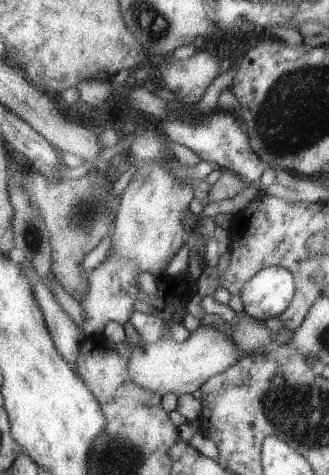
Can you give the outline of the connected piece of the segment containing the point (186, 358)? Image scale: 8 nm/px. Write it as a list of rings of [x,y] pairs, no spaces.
[[[130,321],[122,327],[126,333],[126,344],[123,349],[129,356],[129,363],[127,363],[129,379],[137,387],[145,391],[153,391],[161,396],[168,393],[193,394],[203,386],[206,380],[227,371],[233,363],[243,357],[229,337],[225,337],[221,331],[207,325],[200,325],[183,343],[177,343],[171,339],[145,343],[145,339],[141,339]]]

